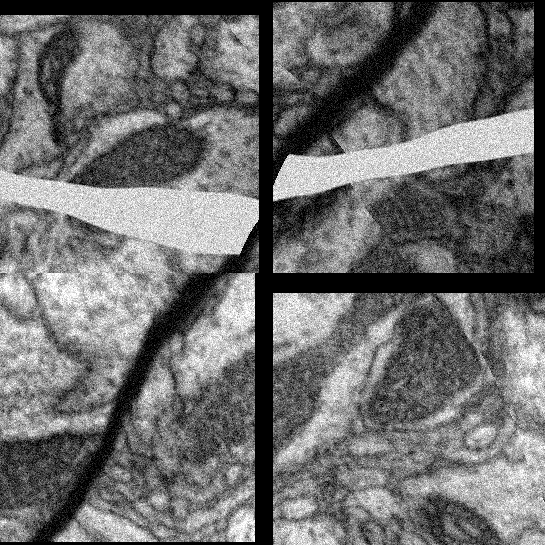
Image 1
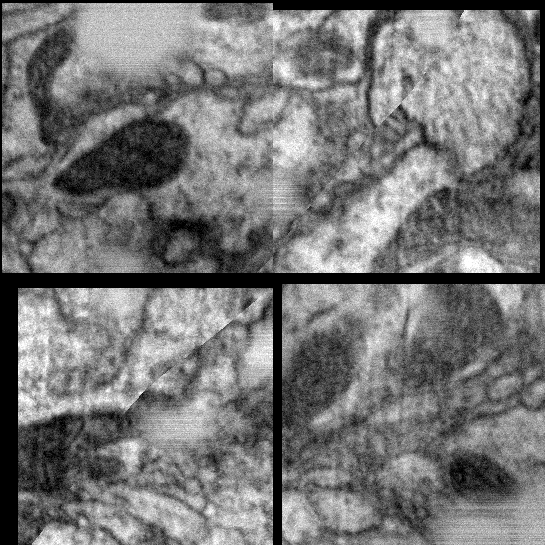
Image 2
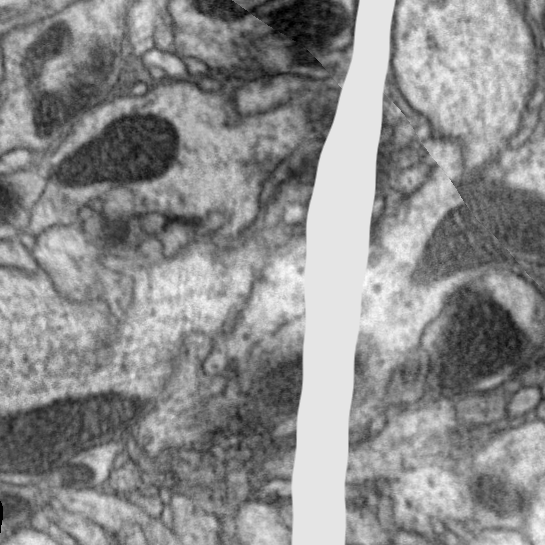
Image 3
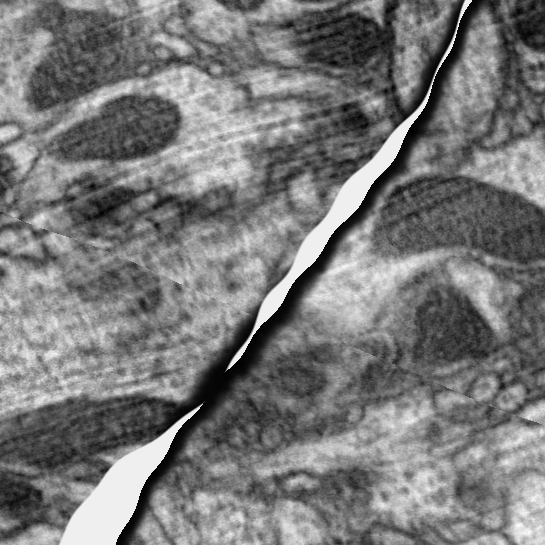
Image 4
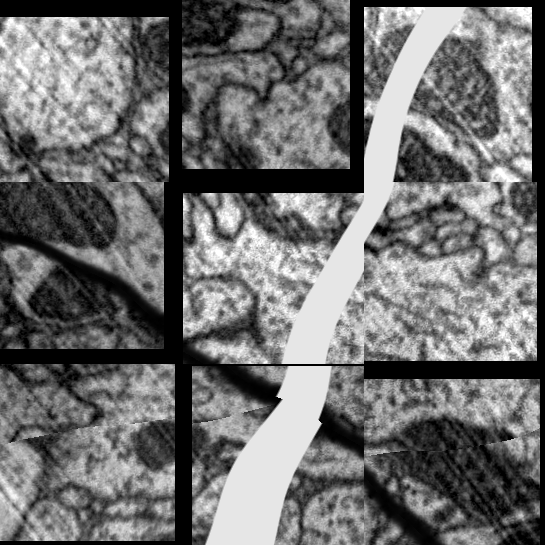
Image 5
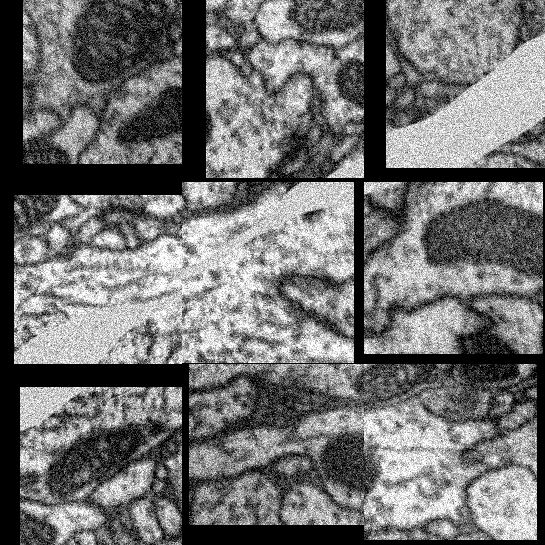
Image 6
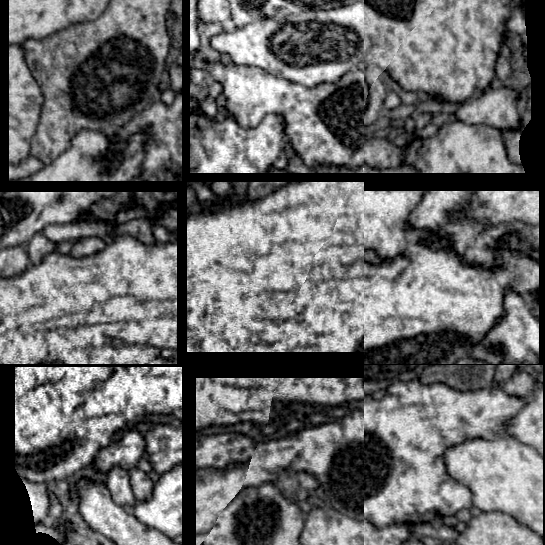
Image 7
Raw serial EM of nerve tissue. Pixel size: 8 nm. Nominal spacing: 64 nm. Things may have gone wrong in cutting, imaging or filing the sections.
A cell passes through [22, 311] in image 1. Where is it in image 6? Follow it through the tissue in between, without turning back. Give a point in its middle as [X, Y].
[30, 251]

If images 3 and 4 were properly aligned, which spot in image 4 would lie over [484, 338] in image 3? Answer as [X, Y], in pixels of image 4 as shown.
[442, 325]

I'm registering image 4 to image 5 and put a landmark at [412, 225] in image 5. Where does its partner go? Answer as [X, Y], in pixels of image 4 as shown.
[123, 200]

